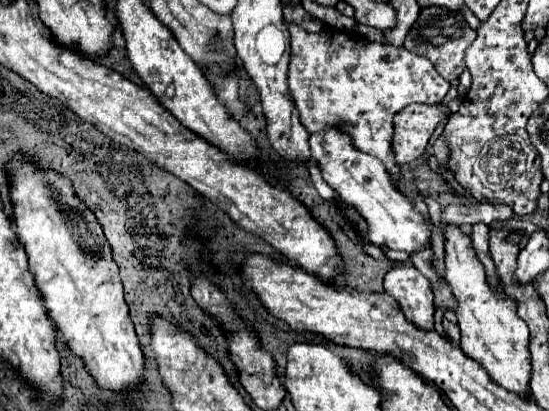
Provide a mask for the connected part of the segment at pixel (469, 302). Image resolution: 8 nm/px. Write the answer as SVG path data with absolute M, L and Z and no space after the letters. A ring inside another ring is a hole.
M445 225L445 279L457 299L457 325L461 329L461 349L491 375L495 383L517 395L529 393L529 327L517 315L517 301L503 289L493 289L485 279L471 237L459 225Z

